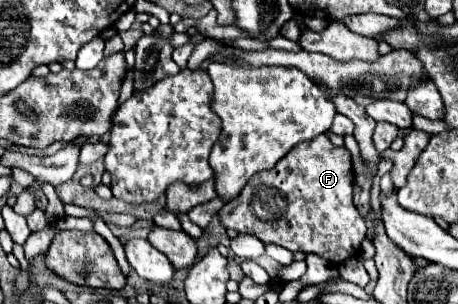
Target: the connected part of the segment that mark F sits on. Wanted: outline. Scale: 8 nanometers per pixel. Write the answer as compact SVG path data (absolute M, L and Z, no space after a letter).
M321 135L309 145L297 145L297 149L291 149L273 169L255 173L241 195L223 205L219 219L227 229L251 233L263 243L275 243L289 251L311 251L321 255L325 261L339 265L359 251L367 229L361 213L353 203L353 181L355 175L351 153L345 147L335 147L327 135Z

